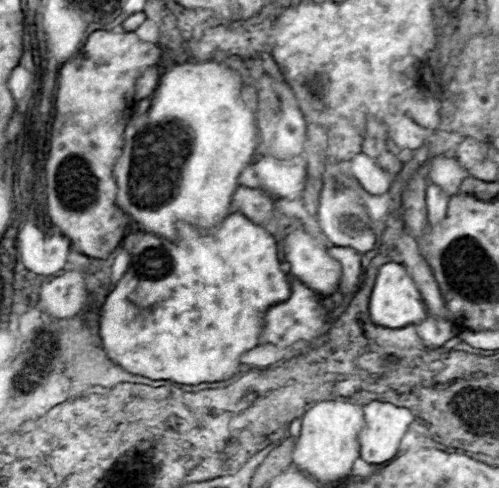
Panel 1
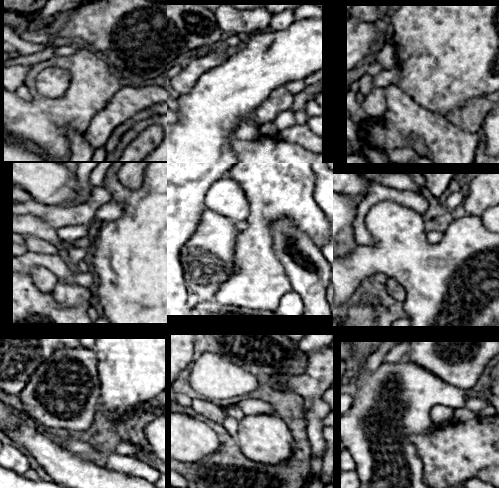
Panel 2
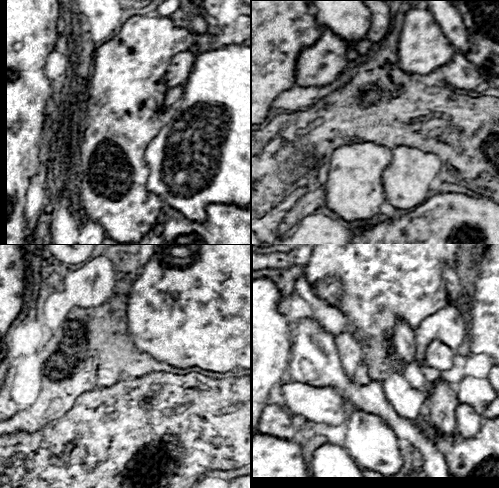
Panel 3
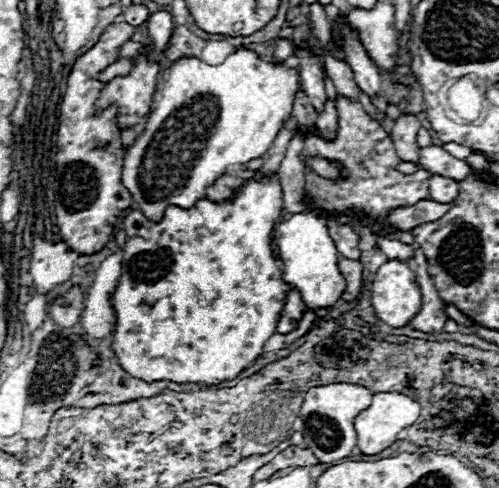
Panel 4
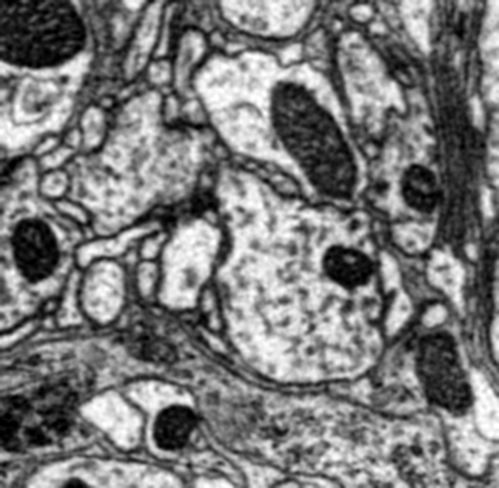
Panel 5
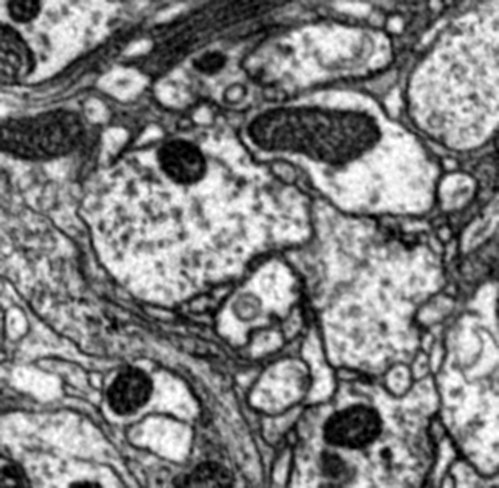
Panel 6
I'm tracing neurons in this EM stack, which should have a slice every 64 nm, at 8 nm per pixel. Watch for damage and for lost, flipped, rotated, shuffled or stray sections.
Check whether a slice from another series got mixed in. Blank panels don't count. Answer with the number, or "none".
2

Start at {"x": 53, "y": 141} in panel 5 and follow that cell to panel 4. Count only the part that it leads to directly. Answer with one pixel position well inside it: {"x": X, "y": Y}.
{"x": 460, "y": 153}

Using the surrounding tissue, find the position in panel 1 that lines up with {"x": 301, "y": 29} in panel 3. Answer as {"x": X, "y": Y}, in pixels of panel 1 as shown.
{"x": 273, "y": 284}

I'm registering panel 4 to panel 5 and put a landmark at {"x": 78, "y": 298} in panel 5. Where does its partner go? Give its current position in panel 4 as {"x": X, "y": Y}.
{"x": 420, "y": 298}

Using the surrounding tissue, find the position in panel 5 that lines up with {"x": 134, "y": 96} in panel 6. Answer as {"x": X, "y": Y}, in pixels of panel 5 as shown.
{"x": 428, "y": 274}

